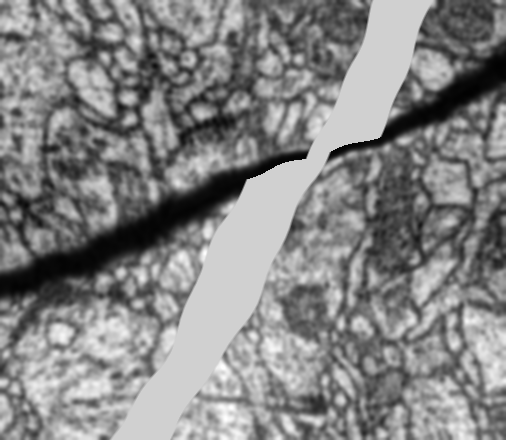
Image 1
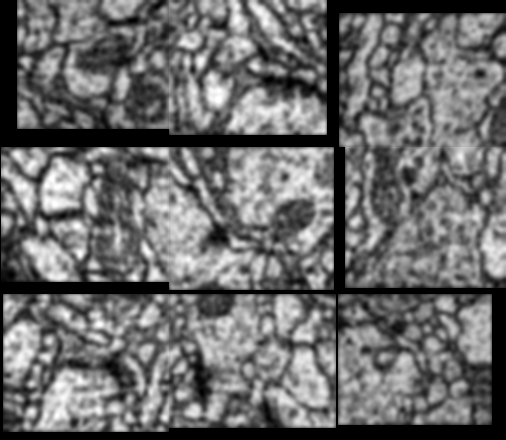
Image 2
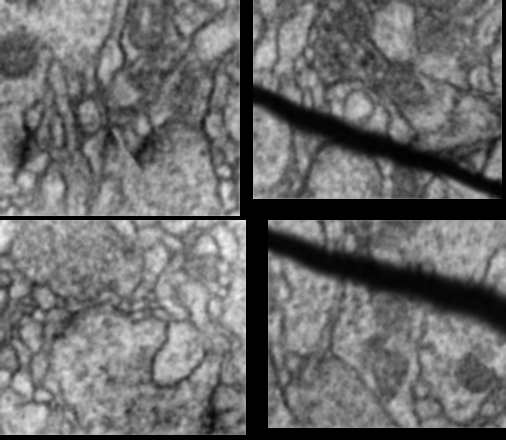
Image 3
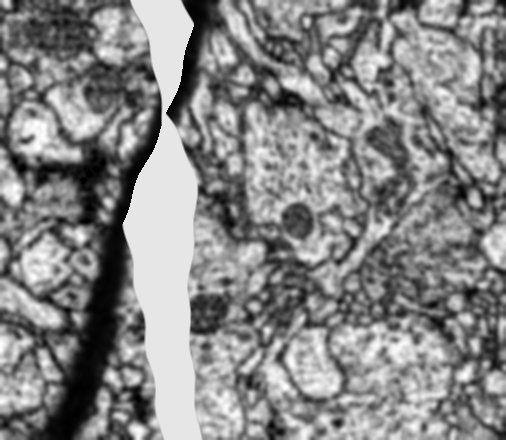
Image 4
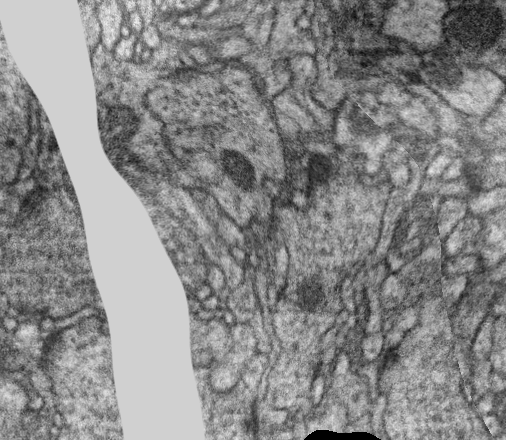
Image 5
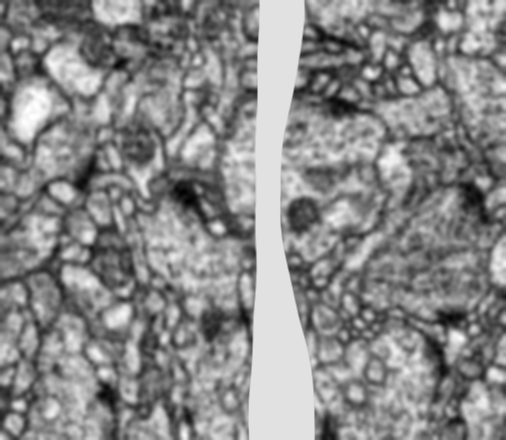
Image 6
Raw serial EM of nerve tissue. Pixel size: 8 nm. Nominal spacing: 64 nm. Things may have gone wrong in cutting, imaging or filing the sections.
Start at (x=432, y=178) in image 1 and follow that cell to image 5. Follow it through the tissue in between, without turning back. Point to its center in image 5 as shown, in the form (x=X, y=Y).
(x=498, y=237)

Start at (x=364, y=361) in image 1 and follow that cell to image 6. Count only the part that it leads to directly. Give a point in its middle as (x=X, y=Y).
(x=129, y=391)

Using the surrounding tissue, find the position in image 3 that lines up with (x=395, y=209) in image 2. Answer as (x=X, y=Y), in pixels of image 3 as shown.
(x=380, y=379)

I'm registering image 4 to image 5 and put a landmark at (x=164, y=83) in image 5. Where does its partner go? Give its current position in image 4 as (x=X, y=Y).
(x=320, y=124)

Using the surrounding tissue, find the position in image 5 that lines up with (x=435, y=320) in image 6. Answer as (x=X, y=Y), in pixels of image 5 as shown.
(x=51, y=315)

